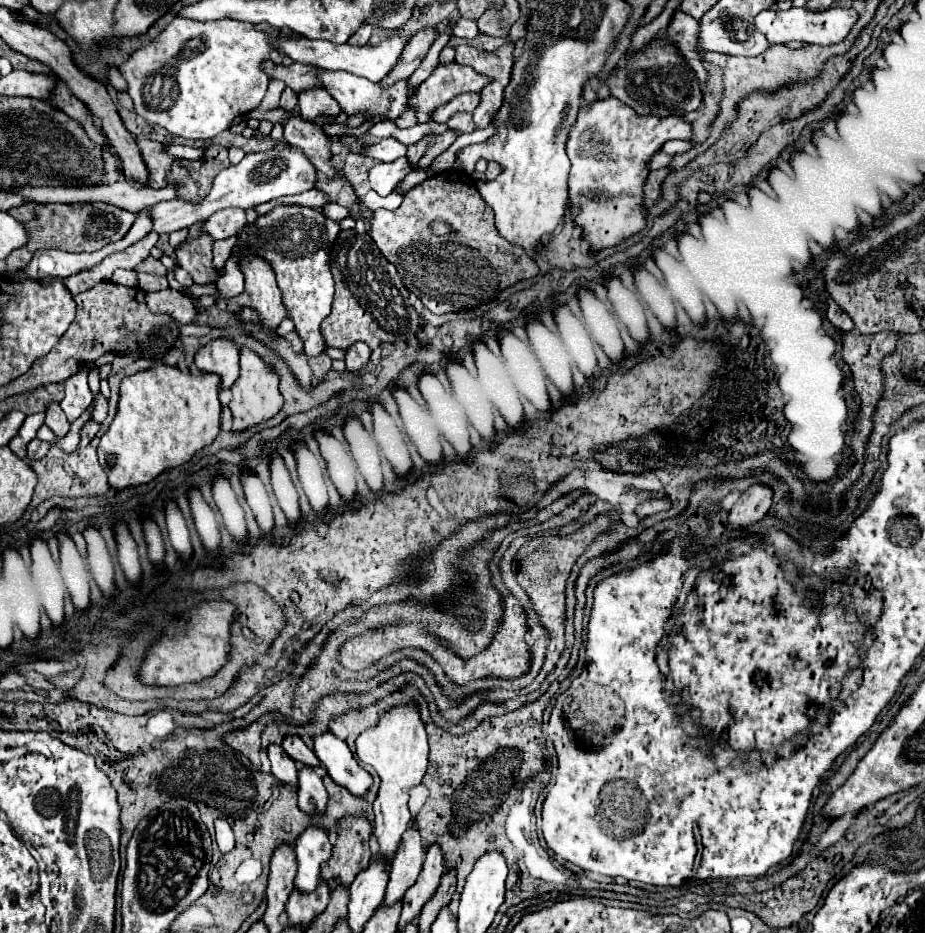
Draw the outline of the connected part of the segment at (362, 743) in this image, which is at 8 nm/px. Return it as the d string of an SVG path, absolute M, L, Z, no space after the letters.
M405 702L399 706L393 706L385 710L379 716L379 722L367 730L363 730L357 740L357 756L363 764L369 764L375 768L375 772L381 778L379 794L373 802L375 810L375 828L373 832L379 838L379 854L393 856L401 836L411 820L407 802L409 802L409 790L421 782L423 774L427 772L427 754L429 754L429 742L425 724L419 716L419 706L415 702Z

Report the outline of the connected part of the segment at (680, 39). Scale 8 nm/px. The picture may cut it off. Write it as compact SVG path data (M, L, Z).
M677 10L667 26L667 34L665 34L673 46L677 48L677 52L687 60L687 64L695 70L699 82L705 82L705 68L699 60L697 54L697 20L681 10Z

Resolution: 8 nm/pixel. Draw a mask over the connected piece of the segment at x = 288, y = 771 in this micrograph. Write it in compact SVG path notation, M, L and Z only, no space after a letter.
M271 744L267 748L269 760L271 760L271 772L279 782L287 782L297 786L297 764L291 762L291 758L287 758L287 754L283 754L283 748L279 744Z

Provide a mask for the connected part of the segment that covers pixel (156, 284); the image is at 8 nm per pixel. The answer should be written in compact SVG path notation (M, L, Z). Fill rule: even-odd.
M135 272L135 274L139 278L139 286L143 290L163 290L163 288L169 288L165 276L151 276L151 274L143 274L143 272Z

